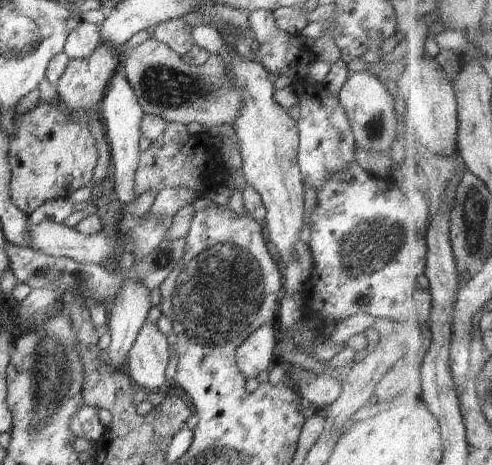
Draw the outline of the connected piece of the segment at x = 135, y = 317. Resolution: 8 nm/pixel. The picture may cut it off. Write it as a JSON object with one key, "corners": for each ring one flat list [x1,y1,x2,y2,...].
{"corners":[[132,277,120,287,118,295,109,304,106,324,111,342,107,351,110,357,107,365,113,371,122,365,126,366,128,351,147,321,150,308,150,289]]}

